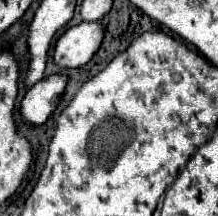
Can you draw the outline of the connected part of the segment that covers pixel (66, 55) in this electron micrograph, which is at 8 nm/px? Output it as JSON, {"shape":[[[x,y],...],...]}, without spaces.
{"shape":[[[82,22],[68,28],[54,46],[54,64],[60,68],[80,68],[92,60],[102,42],[100,22]]]}

